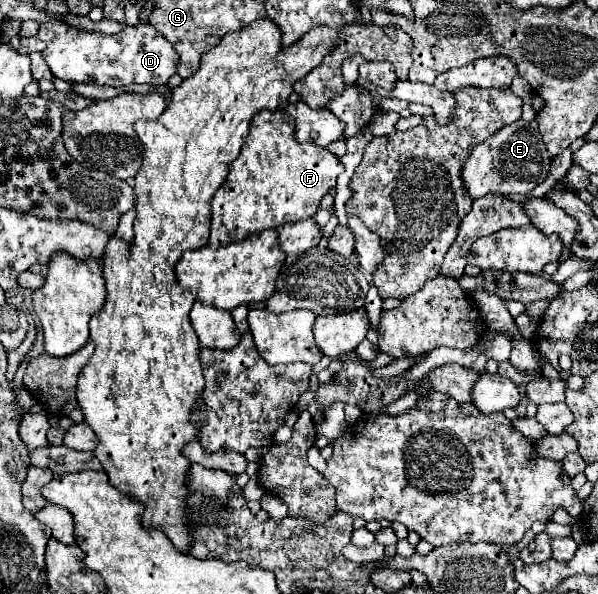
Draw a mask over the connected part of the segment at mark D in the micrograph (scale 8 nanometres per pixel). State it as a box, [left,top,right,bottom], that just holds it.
[37,21,177,85]

